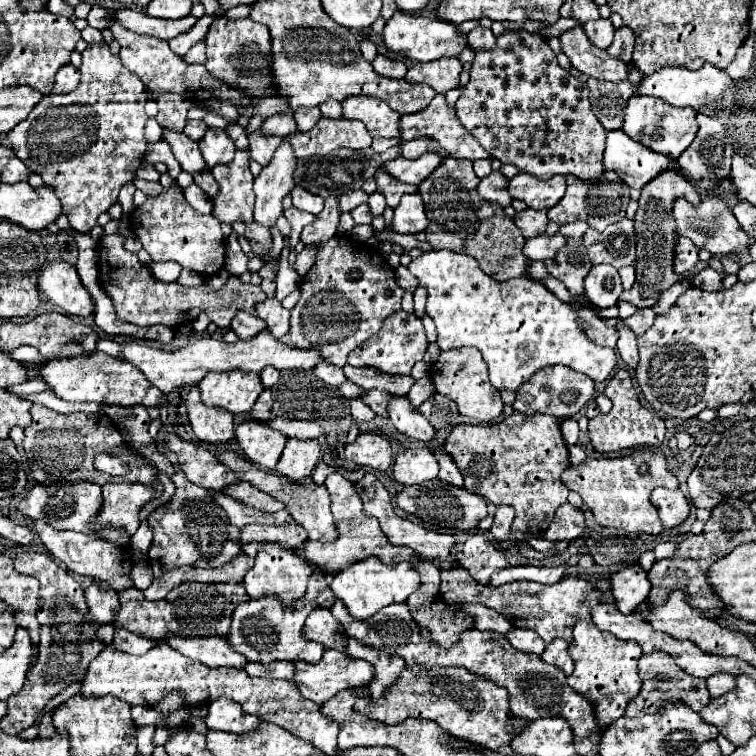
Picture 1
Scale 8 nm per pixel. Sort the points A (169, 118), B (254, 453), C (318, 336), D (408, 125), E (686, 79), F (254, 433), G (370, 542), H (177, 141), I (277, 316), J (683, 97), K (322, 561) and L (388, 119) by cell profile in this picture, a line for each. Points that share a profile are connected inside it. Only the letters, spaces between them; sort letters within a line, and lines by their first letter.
A
B F
C
D
E J
G K
H
I
L

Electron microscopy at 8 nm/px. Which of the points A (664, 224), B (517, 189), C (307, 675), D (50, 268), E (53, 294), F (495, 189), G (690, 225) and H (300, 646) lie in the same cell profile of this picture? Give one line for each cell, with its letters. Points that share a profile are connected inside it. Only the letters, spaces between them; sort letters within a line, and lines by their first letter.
A
B
C
D E
F
G
H

